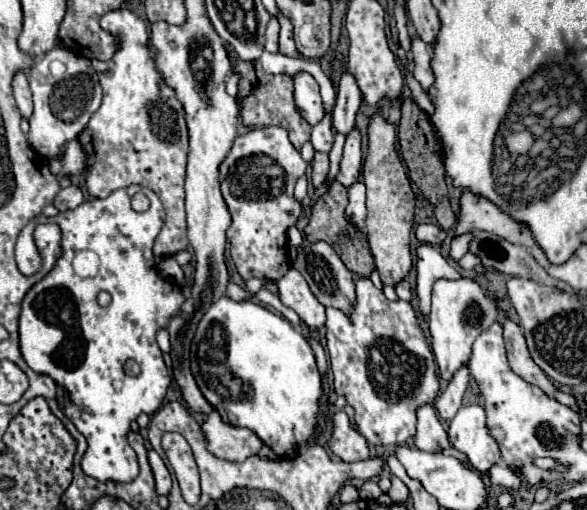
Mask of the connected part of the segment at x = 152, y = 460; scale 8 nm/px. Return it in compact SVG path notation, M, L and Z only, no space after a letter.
M149 450L149 464L151 464L153 474L155 474L157 494L169 494L169 490L171 490L171 474L169 474L165 462L161 460L161 456L155 450Z

